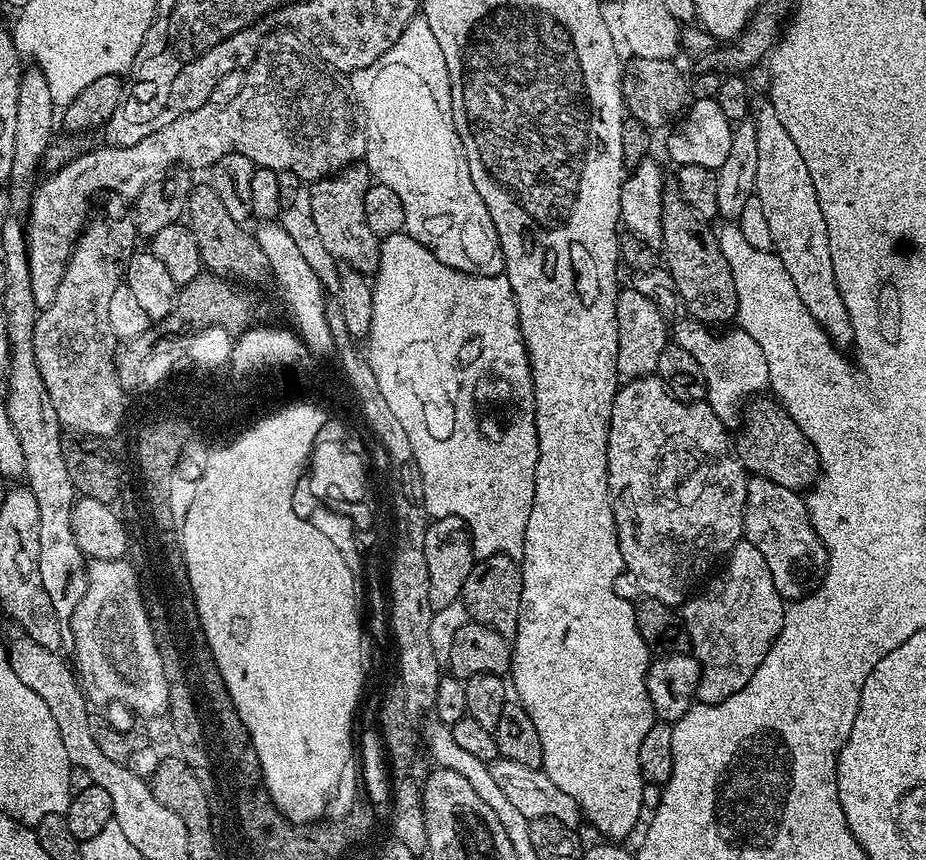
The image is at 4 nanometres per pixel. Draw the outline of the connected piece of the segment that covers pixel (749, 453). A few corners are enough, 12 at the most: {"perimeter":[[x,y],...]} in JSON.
{"perimeter":[[775,399],[743,413],[736,459],[752,476],[799,493],[820,459]]}

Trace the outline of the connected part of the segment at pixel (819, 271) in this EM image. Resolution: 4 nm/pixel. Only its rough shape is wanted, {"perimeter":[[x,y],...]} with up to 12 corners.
{"perimeter":[[753,99],[771,251],[829,340],[853,343],[833,236],[771,99]]}

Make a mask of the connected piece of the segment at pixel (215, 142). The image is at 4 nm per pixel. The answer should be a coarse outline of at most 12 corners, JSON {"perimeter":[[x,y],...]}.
{"perimeter":[[269,32],[234,102],[92,148],[26,212],[37,309],[88,207],[231,152],[315,182],[368,155],[349,81]]}

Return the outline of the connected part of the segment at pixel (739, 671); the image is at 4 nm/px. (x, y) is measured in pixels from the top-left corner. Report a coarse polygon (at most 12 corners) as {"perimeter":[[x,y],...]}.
{"perimeter":[[758,546],[682,608],[696,699],[738,694],[784,625]]}

